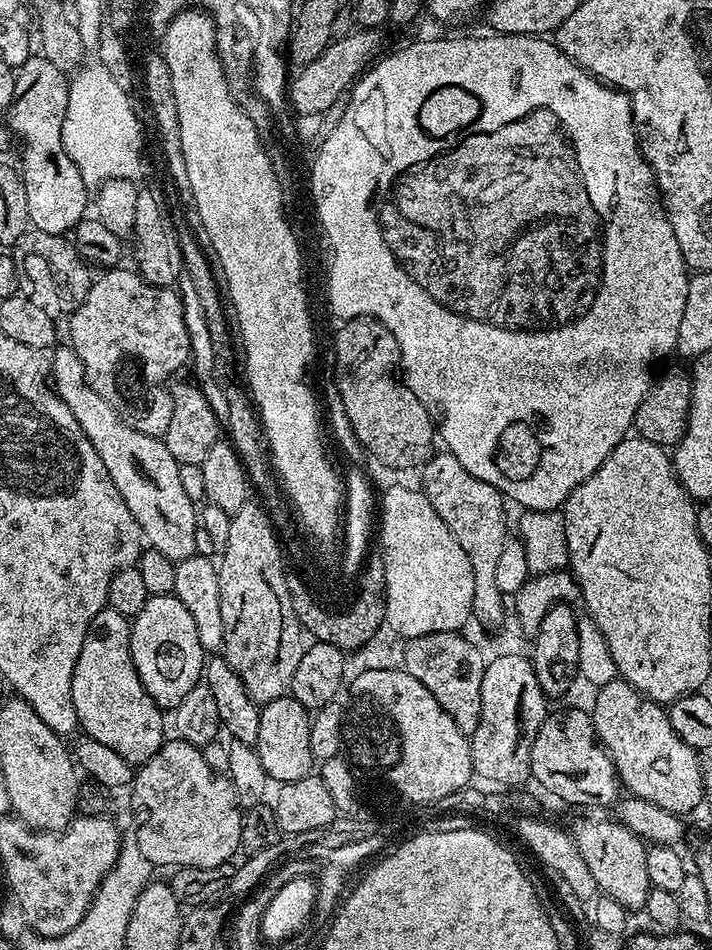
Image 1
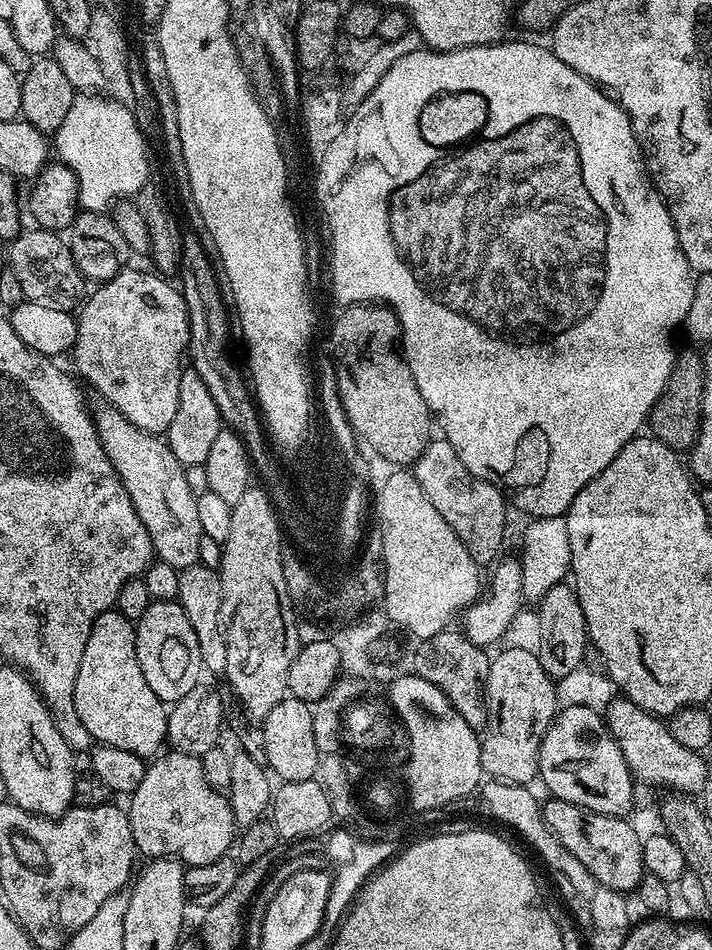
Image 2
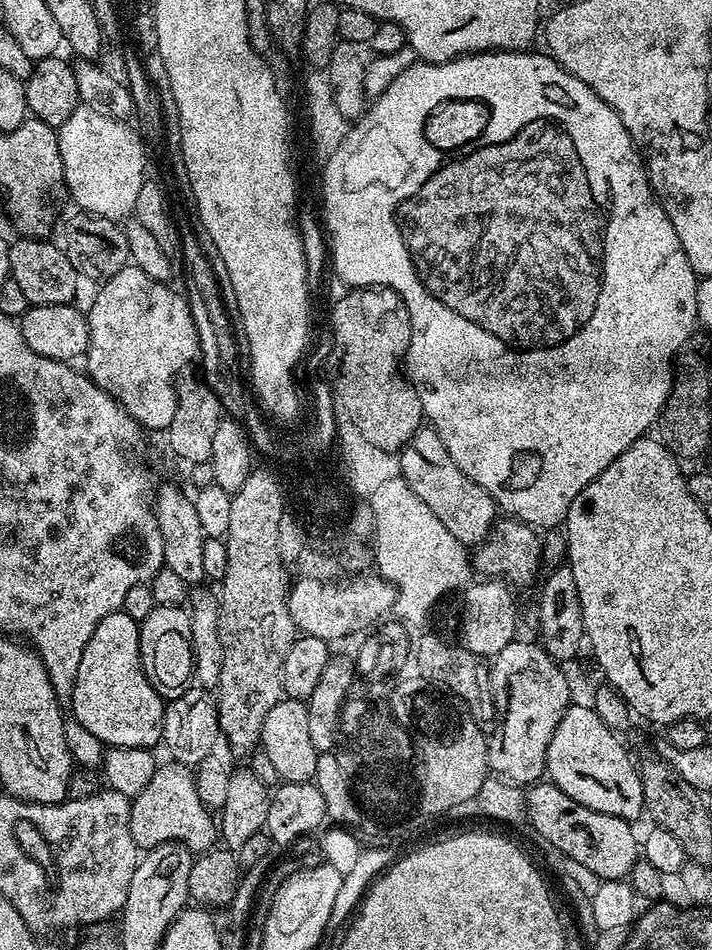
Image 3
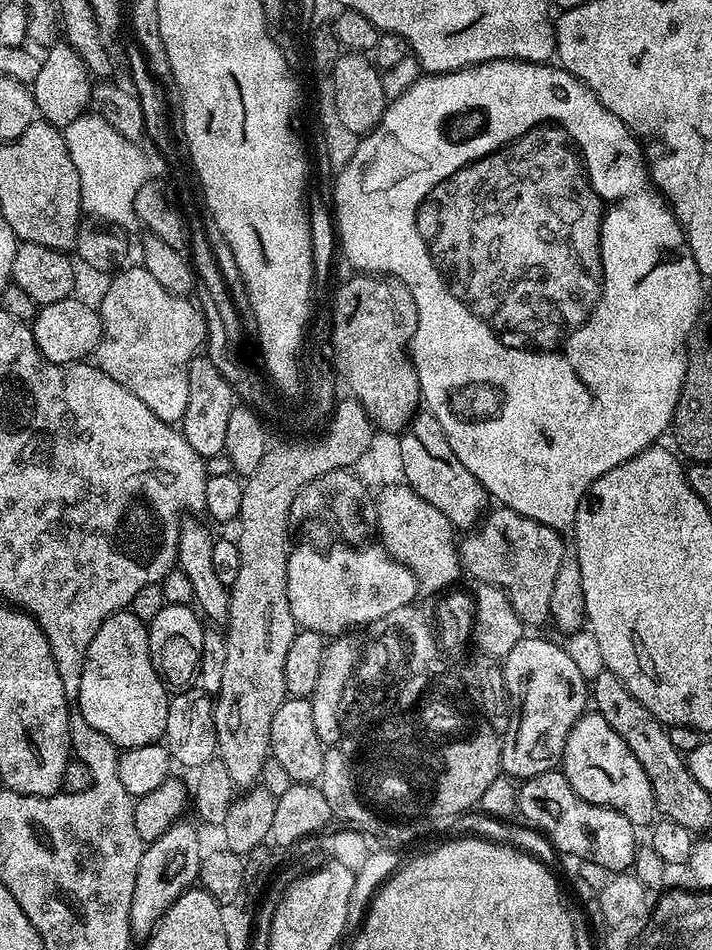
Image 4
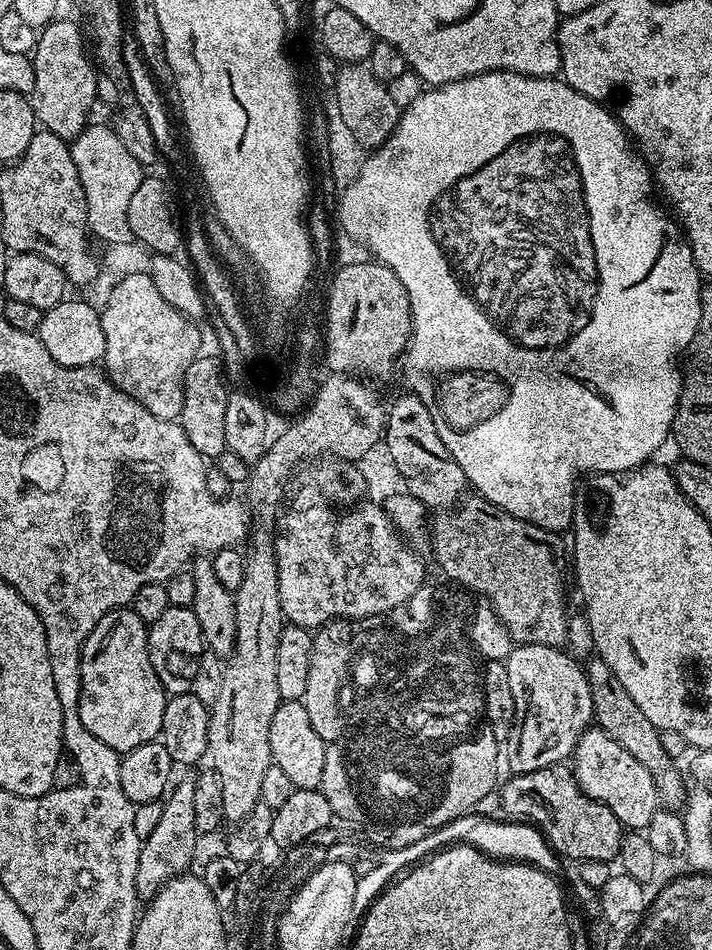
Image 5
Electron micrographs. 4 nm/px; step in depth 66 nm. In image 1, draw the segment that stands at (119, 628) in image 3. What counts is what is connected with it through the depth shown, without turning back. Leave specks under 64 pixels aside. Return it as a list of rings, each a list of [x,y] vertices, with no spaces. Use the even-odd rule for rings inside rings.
[[[106,606],[98,614],[94,614],[94,622],[90,622],[90,630],[86,630],[86,642],[82,642],[82,654],[78,654],[78,662],[74,666],[72,693],[74,710],[78,714],[83,735],[89,740],[102,742],[102,746],[110,746],[110,750],[114,750],[114,754],[121,756],[128,764],[139,766],[154,758],[154,754],[158,754],[165,742],[165,713],[156,705],[154,698],[146,694],[138,678],[138,670],[130,654],[131,633],[129,617],[123,616],[118,610]]]

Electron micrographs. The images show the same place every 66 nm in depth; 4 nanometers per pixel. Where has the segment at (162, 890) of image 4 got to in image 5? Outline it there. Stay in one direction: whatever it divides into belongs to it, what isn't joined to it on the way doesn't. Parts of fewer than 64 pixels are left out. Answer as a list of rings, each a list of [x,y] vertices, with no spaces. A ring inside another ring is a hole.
[[[195,779],[178,780],[171,785],[170,791],[163,801],[158,826],[154,826],[154,831],[141,843],[138,854],[138,878],[136,879],[137,897],[155,896],[158,889],[167,880],[185,875],[191,869],[188,867],[191,866],[192,859],[196,856],[198,833],[194,824]]]

